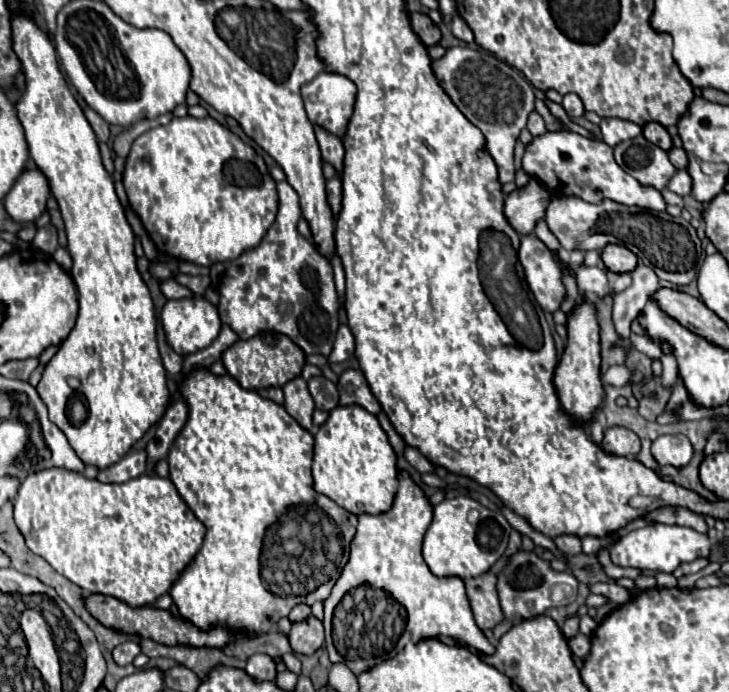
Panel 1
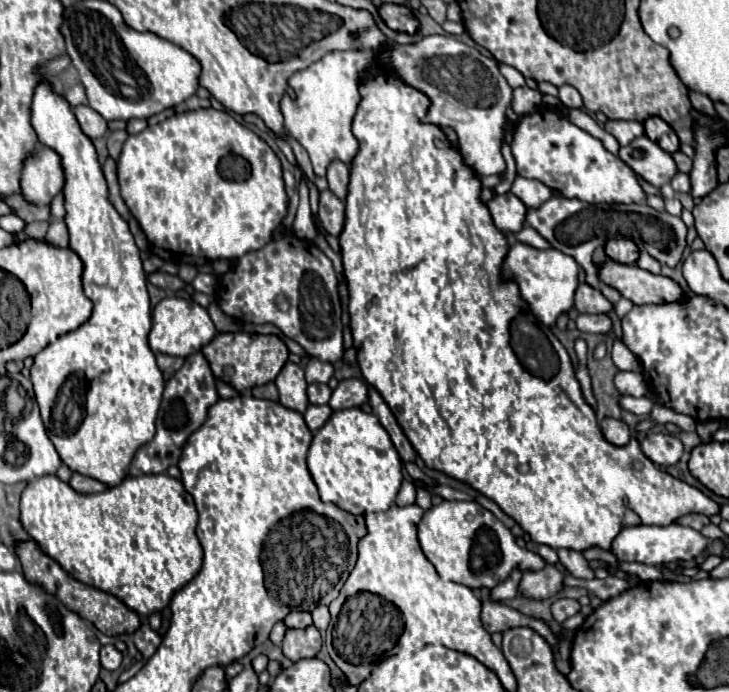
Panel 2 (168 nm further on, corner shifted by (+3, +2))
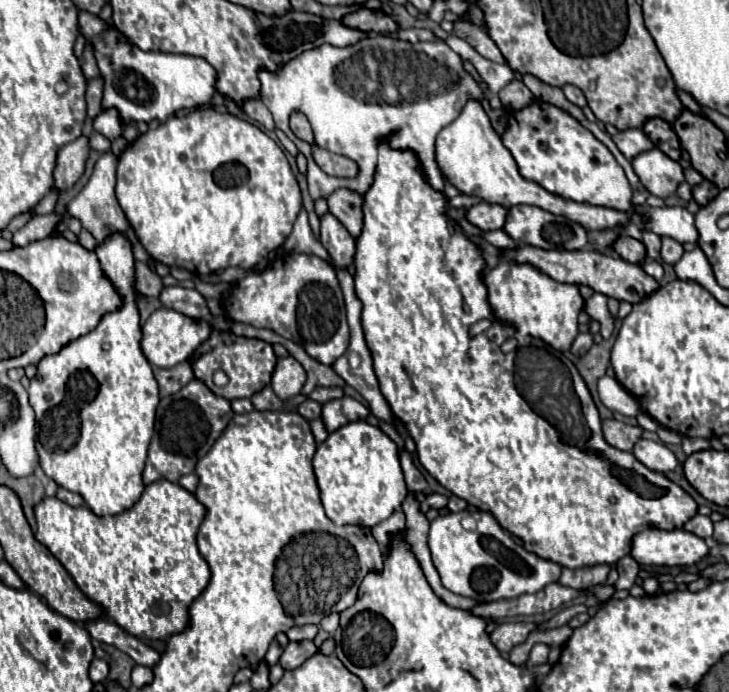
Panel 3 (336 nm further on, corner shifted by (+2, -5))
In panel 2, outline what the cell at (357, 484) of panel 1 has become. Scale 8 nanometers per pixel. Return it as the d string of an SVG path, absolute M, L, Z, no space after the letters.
M358 407L334 411L326 425L314 433L308 471L320 491L320 499L352 515L388 511L402 485L402 459L390 435L372 413L364 413Z

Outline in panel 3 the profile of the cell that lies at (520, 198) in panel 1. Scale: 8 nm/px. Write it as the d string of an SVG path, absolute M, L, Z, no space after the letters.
M481 202L481 204L475 204L475 206L469 208L467 220L483 232L501 230L507 222L507 208L499 206L499 204Z

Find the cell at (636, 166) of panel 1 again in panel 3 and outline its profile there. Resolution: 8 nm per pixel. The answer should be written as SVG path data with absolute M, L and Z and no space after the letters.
M651 148L643 154L637 154L631 164L641 184L653 196L667 198L675 194L677 186L683 182L683 168L679 166L679 162L667 158L659 148Z

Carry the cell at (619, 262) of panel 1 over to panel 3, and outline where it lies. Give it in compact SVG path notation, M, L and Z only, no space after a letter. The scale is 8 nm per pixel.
M619 236L615 242L613 242L613 250L627 262L631 264L641 264L645 260L645 246L635 240L635 238L629 238L629 236Z

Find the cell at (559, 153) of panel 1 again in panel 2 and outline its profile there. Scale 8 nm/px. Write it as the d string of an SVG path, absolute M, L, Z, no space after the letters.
M542 109L542 113L536 111L518 119L512 137L512 155L520 177L538 179L568 199L580 199L590 205L644 203L644 191L632 169L606 151L602 141L552 109Z

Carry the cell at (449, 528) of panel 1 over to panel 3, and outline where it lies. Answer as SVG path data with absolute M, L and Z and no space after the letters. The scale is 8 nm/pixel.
M457 512L457 514L445 514L445 516L437 516L431 522L429 528L429 550L431 550L431 558L433 564L441 576L441 582L447 590L451 590L453 594L461 594L461 596L469 596L475 600L483 600L483 602L495 602L495 600L503 600L503 598L515 598L521 596L525 592L539 592L541 588L545 588L551 582L557 582L561 576L561 566L551 562L551 560L543 560L527 550L523 550L521 546L517 546L517 556L525 562L525 572L521 570L513 570L511 566L503 564L495 554L491 554L491 550L487 548L485 540L497 540L497 542L513 542L507 532L495 522L495 518L489 512L477 512L475 520L477 520L477 528L475 530L465 530L461 526L461 520L467 516L467 512Z

